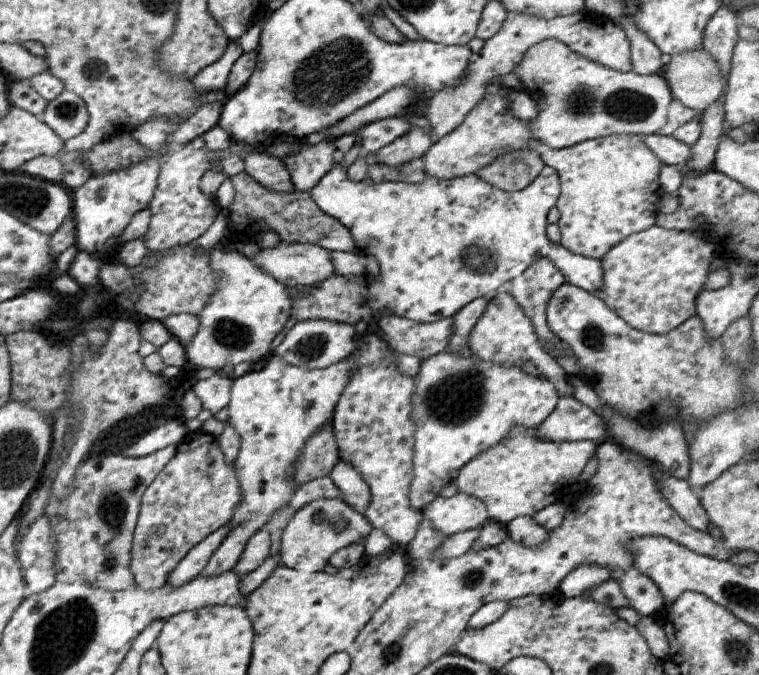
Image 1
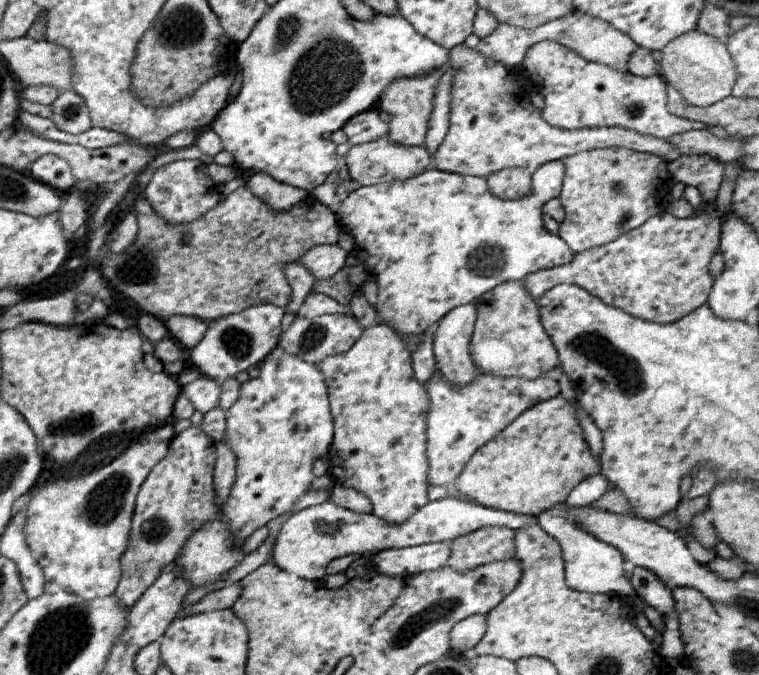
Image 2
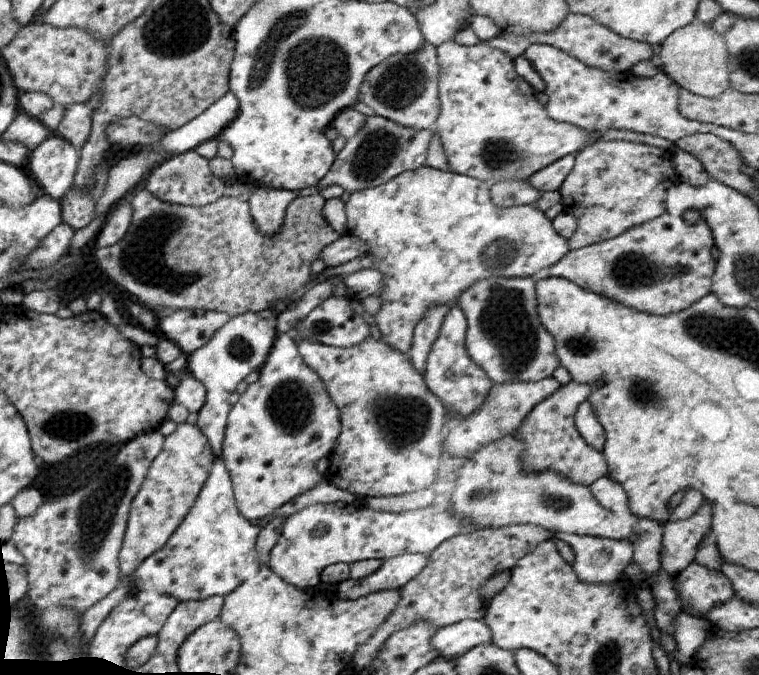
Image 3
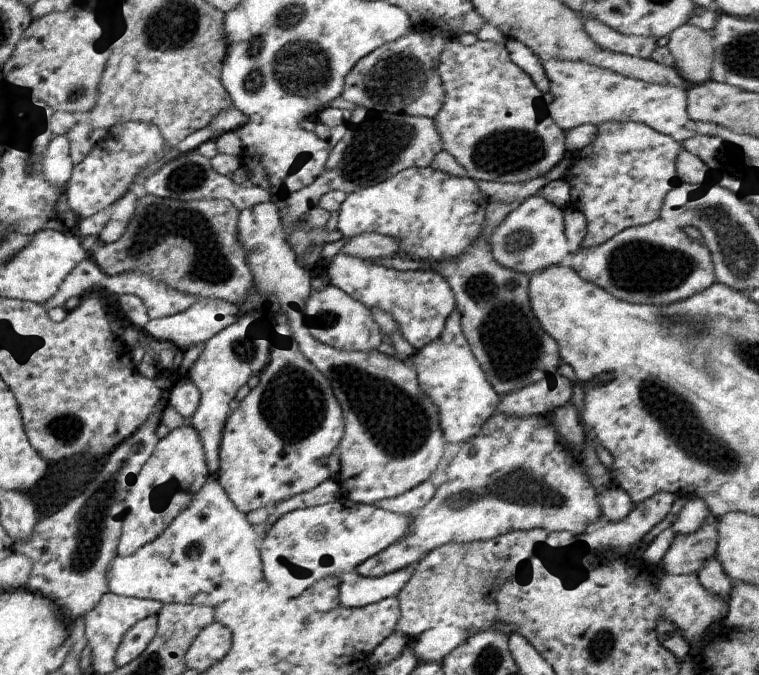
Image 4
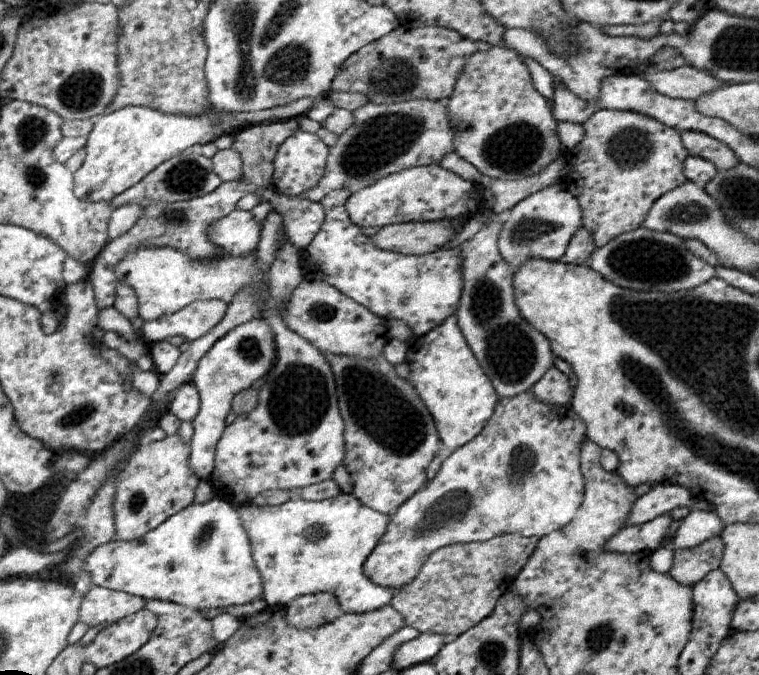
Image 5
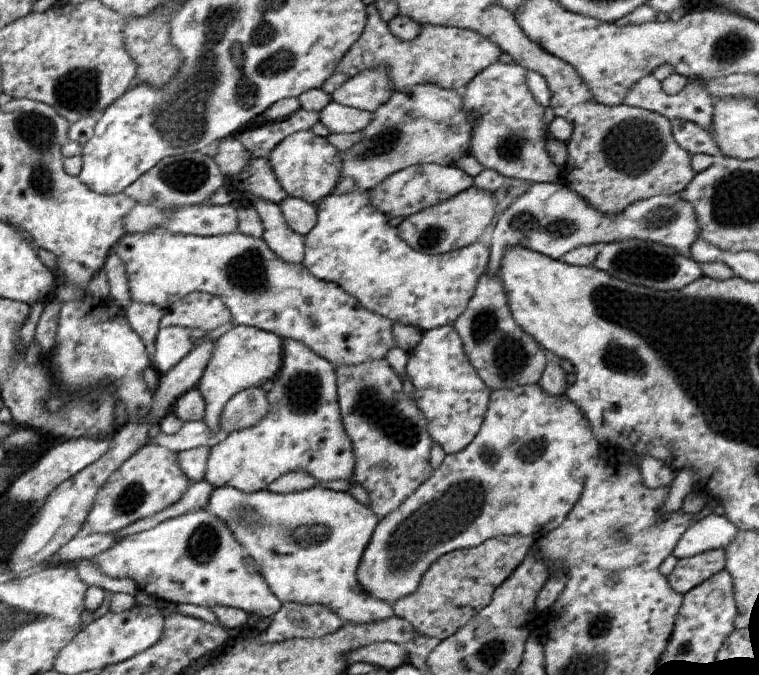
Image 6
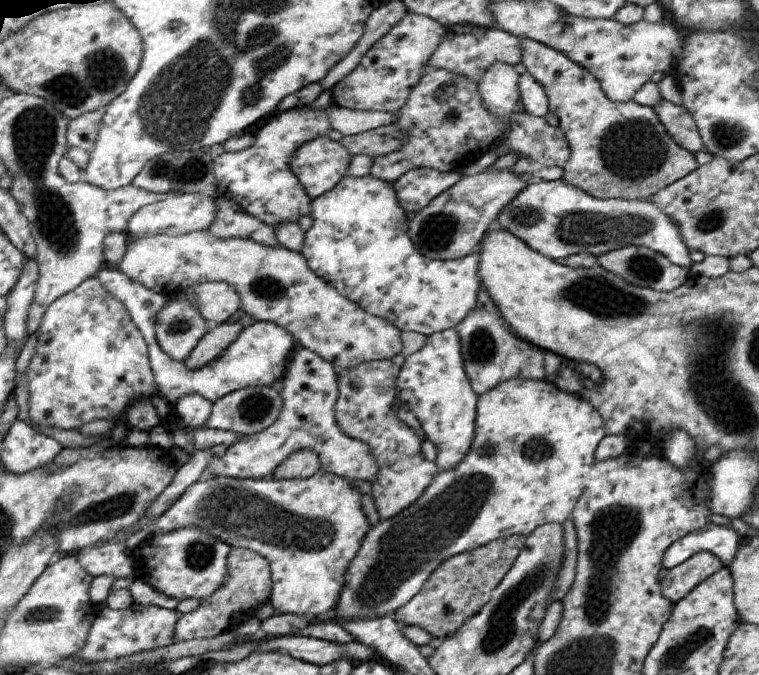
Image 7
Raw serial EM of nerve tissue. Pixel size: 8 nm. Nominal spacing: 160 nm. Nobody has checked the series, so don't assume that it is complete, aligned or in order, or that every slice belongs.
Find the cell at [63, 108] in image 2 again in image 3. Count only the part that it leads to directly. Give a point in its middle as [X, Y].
[76, 126]

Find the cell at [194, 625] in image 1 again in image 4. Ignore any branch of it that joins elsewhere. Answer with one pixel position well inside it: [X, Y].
[212, 645]

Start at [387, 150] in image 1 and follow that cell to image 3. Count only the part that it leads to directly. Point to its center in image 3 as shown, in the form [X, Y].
[404, 88]

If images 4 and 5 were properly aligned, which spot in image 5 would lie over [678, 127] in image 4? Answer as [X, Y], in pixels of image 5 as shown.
[678, 127]

